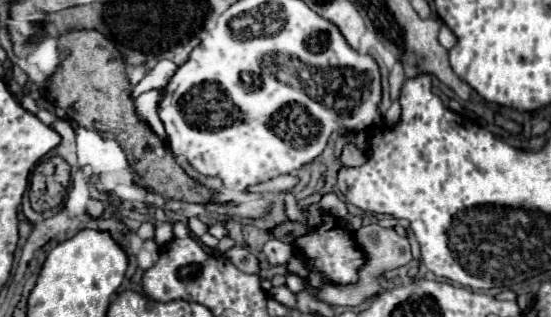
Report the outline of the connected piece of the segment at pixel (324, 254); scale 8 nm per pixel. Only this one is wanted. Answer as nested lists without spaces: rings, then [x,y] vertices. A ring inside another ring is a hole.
[[[323,213],[321,225],[313,231],[295,239],[297,253],[305,259],[307,267],[315,273],[321,273],[327,283],[331,285],[351,285],[359,281],[359,269],[365,265],[365,253],[355,241],[355,233],[349,229],[347,221],[335,217],[331,213]],[[309,253],[309,255],[305,255]]]

